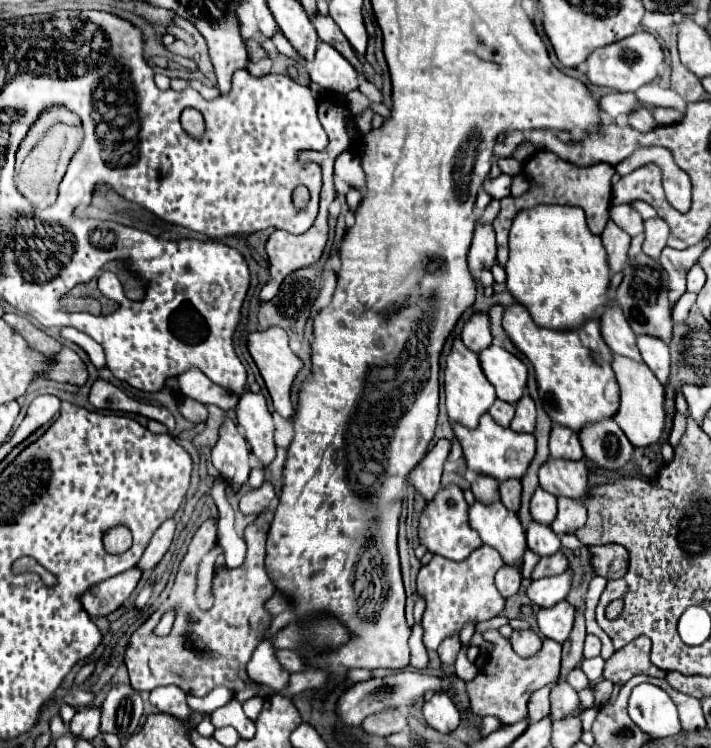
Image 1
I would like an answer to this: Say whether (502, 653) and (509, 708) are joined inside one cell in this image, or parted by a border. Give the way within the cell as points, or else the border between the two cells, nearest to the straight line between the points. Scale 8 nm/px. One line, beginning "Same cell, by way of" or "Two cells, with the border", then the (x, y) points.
Same cell, by way of (503, 681)

